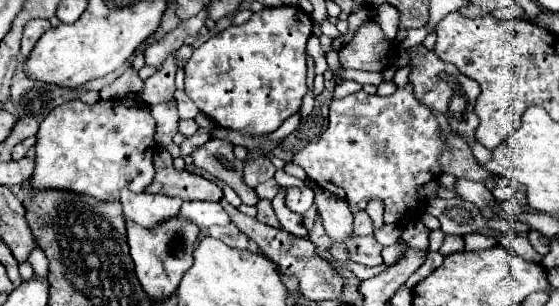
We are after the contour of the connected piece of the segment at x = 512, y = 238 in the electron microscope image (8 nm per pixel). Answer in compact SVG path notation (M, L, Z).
M508 234L508 236L502 236L502 238L500 238L500 244L506 246L506 248L508 248L510 252L514 252L516 256L528 258L528 260L532 260L532 262L536 262L536 264L540 264L540 260L542 260L542 256L530 246L530 242L528 242L526 236Z

